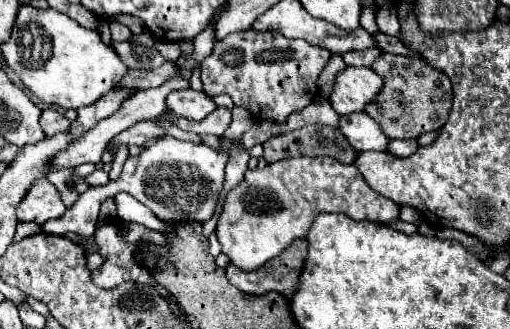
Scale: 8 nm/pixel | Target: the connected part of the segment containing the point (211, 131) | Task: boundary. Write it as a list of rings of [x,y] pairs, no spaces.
[[[218,107],[216,111],[212,111],[206,119],[202,121],[192,121],[192,119],[186,119],[186,117],[176,117],[174,113],[162,113],[160,115],[164,121],[176,125],[178,129],[184,129],[184,131],[192,131],[196,135],[218,135],[222,137],[224,131],[228,129],[230,125],[230,109],[224,109],[224,107]]]

